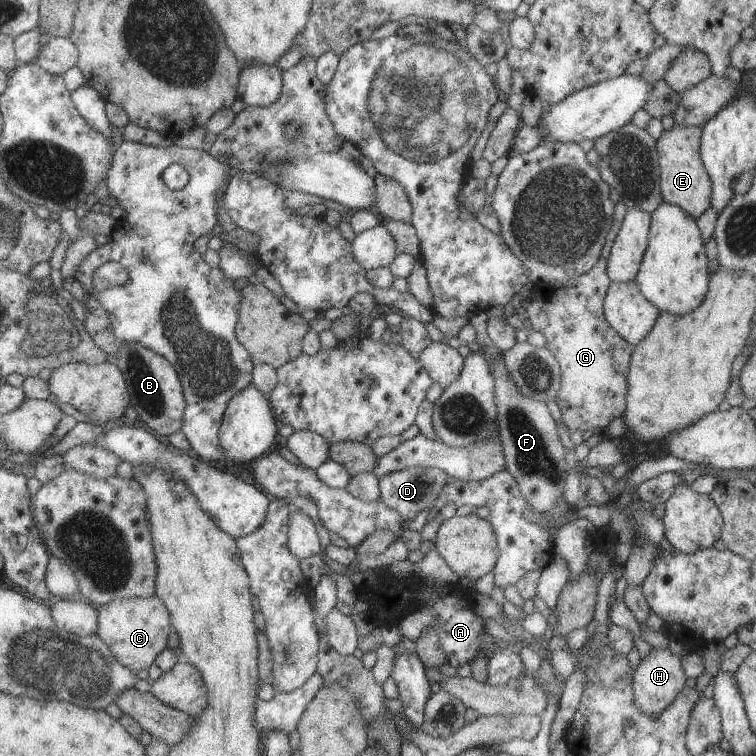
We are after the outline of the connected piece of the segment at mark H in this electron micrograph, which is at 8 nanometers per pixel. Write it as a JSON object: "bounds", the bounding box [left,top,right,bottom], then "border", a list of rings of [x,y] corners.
{"bounds":[632,647,686,716],"border":[[[653,647],[642,659],[632,674],[632,693],[635,706],[645,714],[657,716],[675,700],[684,687],[686,676],[681,656],[673,654],[668,647]]]}

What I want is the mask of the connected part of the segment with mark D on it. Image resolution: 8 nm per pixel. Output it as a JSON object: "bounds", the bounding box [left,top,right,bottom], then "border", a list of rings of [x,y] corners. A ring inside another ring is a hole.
{"bounds":[378,465,448,522],"border":[[[417,465],[387,473],[378,478],[380,499],[387,507],[394,508],[407,522],[408,520],[413,520],[420,510],[434,504],[435,497],[438,497],[441,492],[447,477],[448,475],[435,467],[418,467]]]}

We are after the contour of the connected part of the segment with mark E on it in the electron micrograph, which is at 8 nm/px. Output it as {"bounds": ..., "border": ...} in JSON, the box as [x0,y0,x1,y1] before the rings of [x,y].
{"bounds":[656,125,711,219],"border":[[[673,125],[656,140],[656,153],[660,172],[660,193],[666,203],[682,208],[696,219],[710,206],[711,181],[699,154],[701,128],[695,125]]]}

